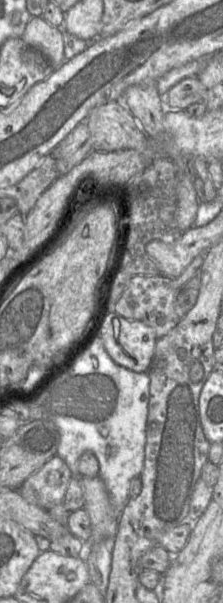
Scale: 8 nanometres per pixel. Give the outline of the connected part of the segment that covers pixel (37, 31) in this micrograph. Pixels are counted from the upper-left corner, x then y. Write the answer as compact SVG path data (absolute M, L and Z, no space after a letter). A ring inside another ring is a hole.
M42 16L31 17L21 38L26 44L38 49L55 69L64 63L61 29L50 25Z

